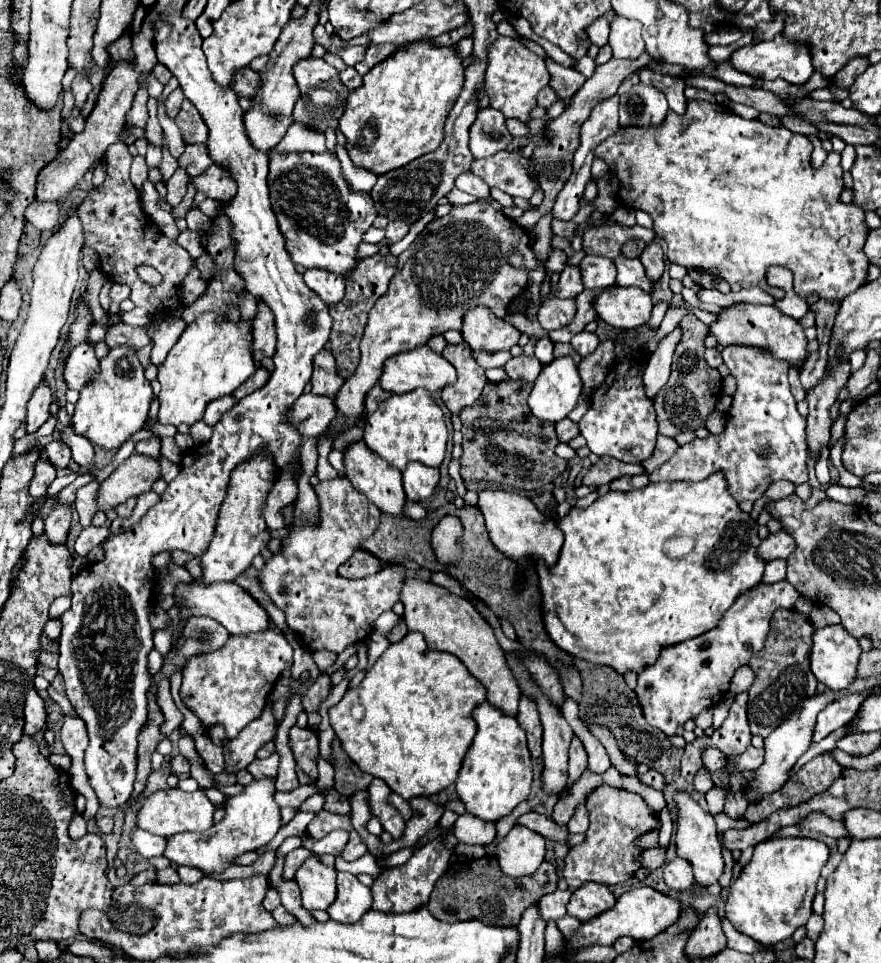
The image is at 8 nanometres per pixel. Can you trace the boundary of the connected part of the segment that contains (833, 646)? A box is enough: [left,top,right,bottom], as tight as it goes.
[809,624,861,690]

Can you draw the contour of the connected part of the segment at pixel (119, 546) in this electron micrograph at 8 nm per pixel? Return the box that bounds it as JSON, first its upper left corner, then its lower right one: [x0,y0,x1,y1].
[59,16,331,808]

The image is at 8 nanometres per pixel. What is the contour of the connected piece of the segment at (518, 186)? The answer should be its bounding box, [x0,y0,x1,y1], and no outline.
[471,152,535,199]

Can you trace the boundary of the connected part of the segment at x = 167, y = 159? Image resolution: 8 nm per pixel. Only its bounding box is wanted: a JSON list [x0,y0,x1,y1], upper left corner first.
[159,140,177,182]

